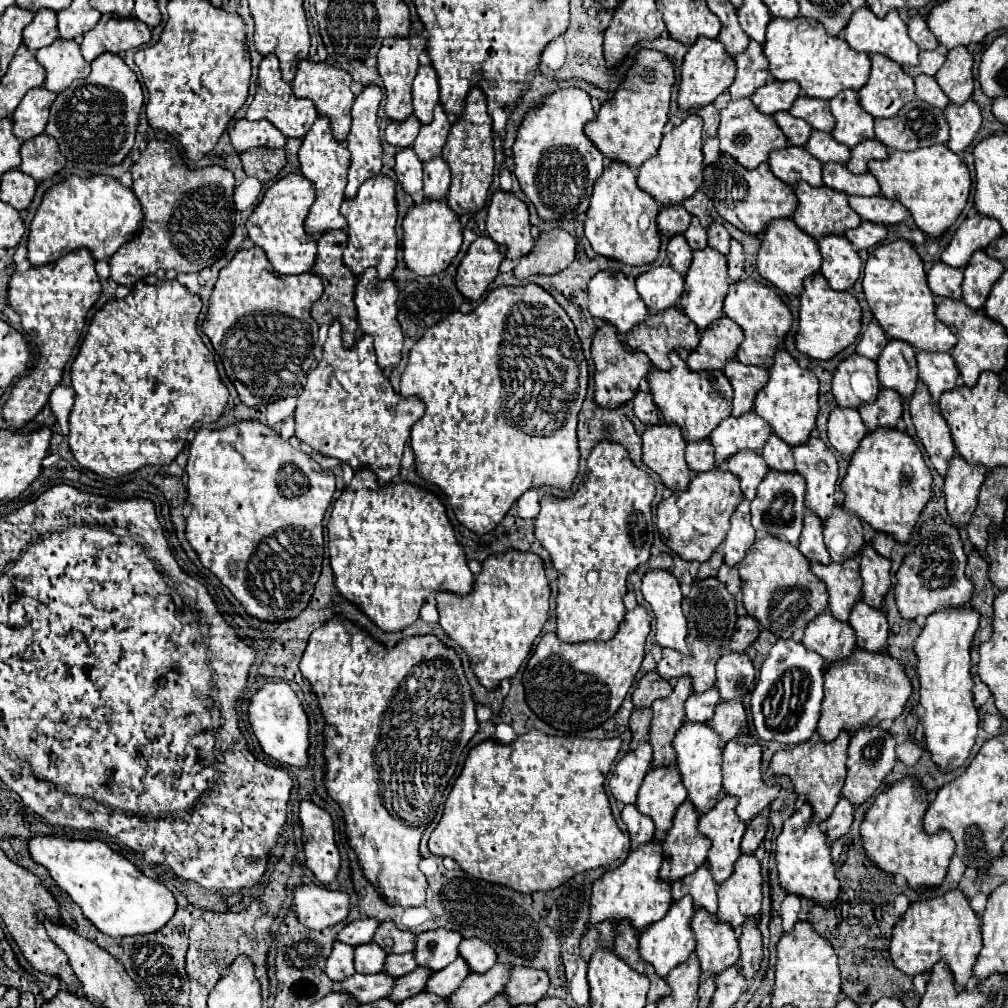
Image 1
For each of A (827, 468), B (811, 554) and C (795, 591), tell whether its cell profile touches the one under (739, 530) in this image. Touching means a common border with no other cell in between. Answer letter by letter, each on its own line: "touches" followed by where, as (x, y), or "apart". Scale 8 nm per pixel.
A: apart
B: apart
C: touches (747, 551)

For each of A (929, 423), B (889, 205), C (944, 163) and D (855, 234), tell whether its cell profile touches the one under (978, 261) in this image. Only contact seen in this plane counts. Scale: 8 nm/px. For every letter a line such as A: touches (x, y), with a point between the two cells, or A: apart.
A: apart
B: apart
C: apart
D: apart

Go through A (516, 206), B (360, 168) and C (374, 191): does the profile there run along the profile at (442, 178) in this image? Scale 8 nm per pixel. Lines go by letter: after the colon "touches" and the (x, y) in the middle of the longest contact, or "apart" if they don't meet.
A: apart
B: apart
C: apart

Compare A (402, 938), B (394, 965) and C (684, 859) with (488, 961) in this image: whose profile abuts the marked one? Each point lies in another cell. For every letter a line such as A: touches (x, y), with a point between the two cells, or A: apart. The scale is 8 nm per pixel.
A: apart
B: apart
C: apart

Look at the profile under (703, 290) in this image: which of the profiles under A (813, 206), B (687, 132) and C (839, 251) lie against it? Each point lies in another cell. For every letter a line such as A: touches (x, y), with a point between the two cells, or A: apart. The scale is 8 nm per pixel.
A: apart
B: apart
C: apart

